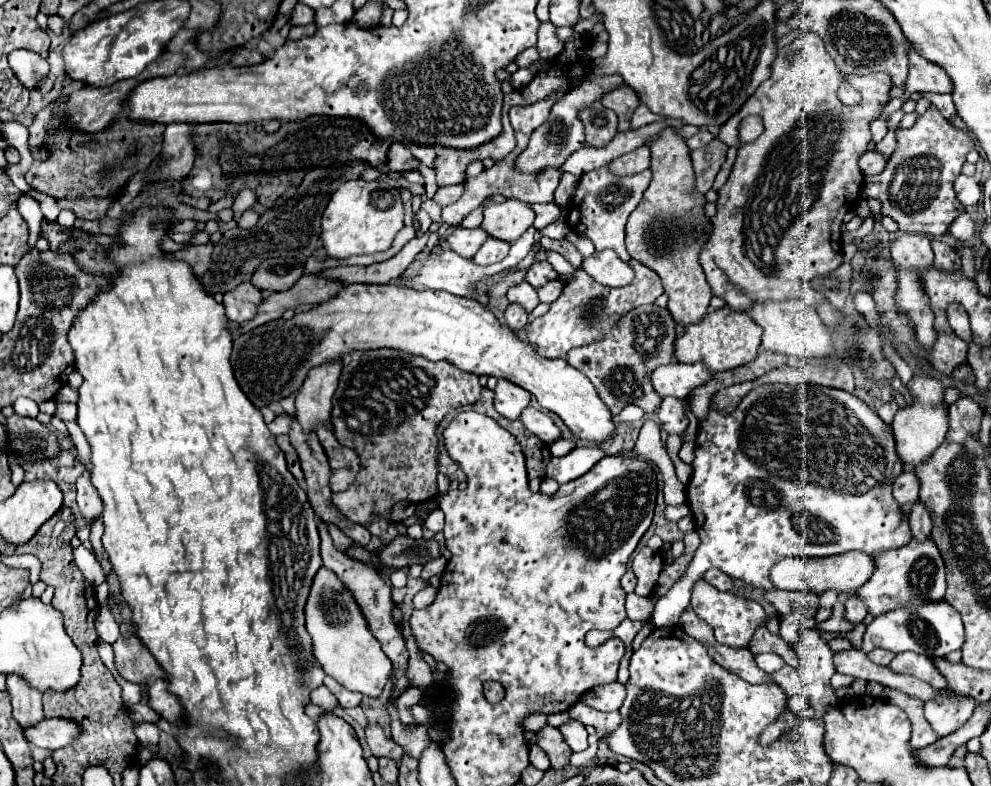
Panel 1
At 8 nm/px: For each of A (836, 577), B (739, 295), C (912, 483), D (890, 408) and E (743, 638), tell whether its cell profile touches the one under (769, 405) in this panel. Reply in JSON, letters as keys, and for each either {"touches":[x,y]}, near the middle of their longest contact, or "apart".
{"A":{"touches":[814,558]},"B":"apart","C":{"touches":[892,495]},"D":{"touches":[882,419]},"E":{"touches":[692,590]}}

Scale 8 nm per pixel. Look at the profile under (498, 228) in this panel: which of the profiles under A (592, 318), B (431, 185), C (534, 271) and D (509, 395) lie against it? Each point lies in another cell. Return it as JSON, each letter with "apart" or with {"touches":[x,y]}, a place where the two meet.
{"A":"apart","B":"apart","C":"apart","D":"apart"}

